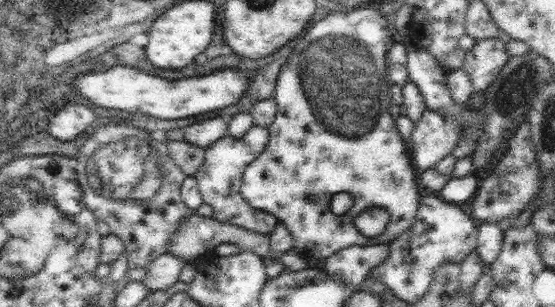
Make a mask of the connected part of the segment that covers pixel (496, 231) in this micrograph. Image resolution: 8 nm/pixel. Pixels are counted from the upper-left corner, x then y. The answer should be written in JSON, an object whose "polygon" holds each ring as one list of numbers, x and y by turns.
{"polygon":[[478,220,477,255,482,264,490,266,497,261,504,245,504,231,497,225,497,220]]}

